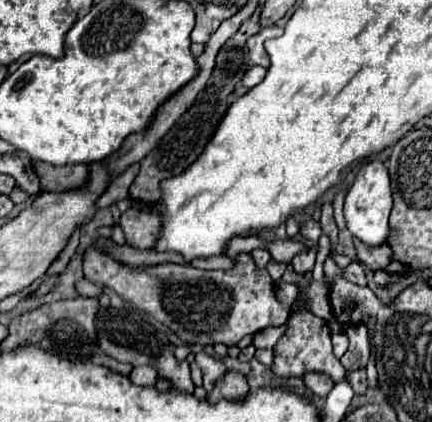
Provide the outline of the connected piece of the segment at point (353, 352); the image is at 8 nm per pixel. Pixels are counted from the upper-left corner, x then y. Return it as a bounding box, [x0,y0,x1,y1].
[341,323,369,373]

